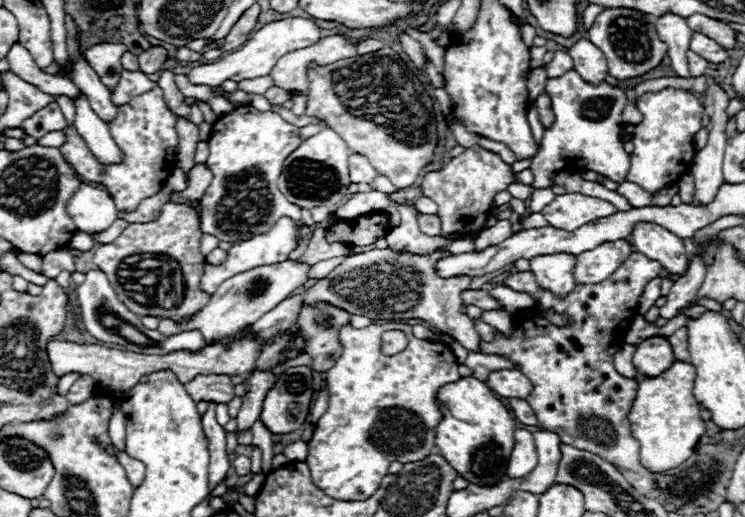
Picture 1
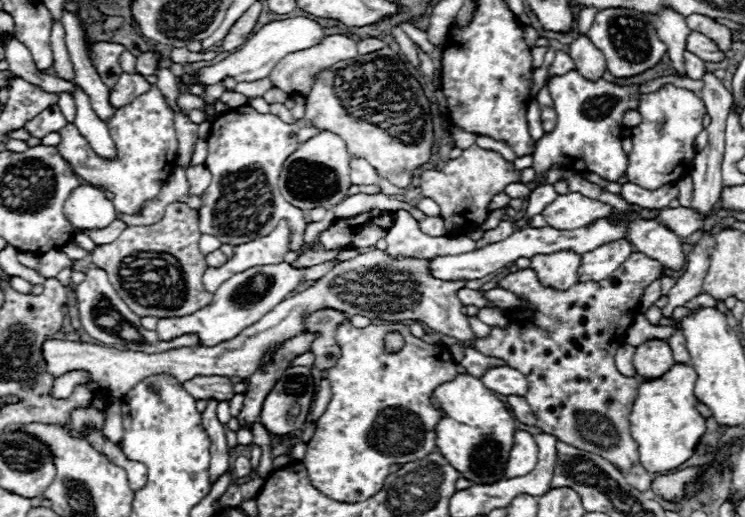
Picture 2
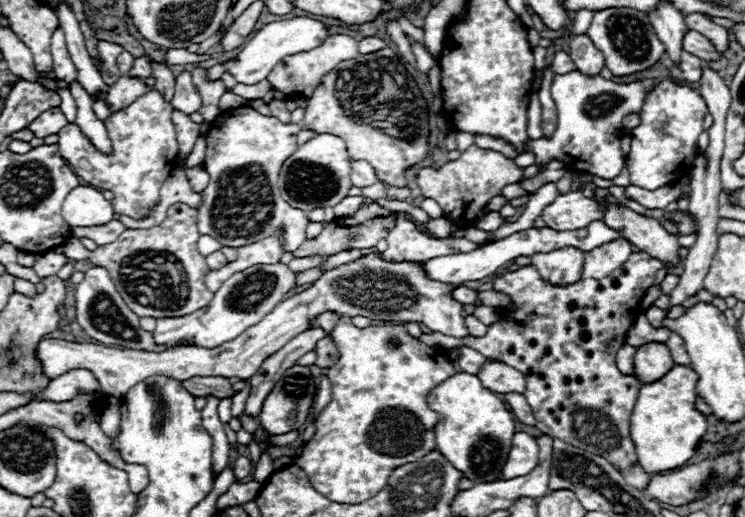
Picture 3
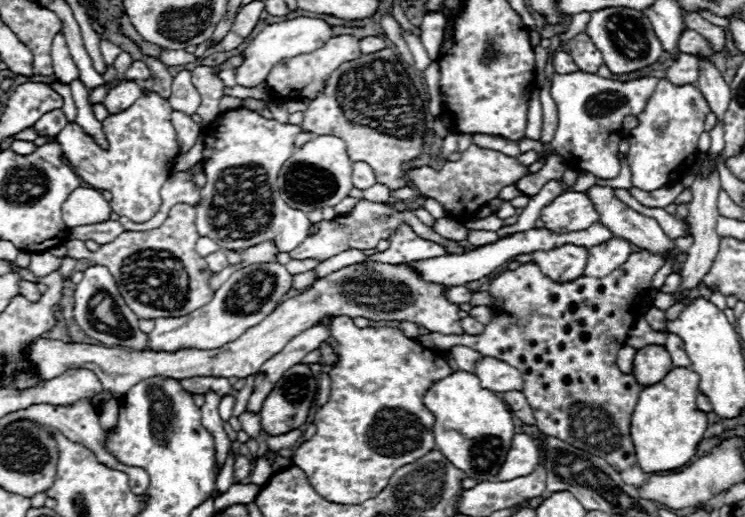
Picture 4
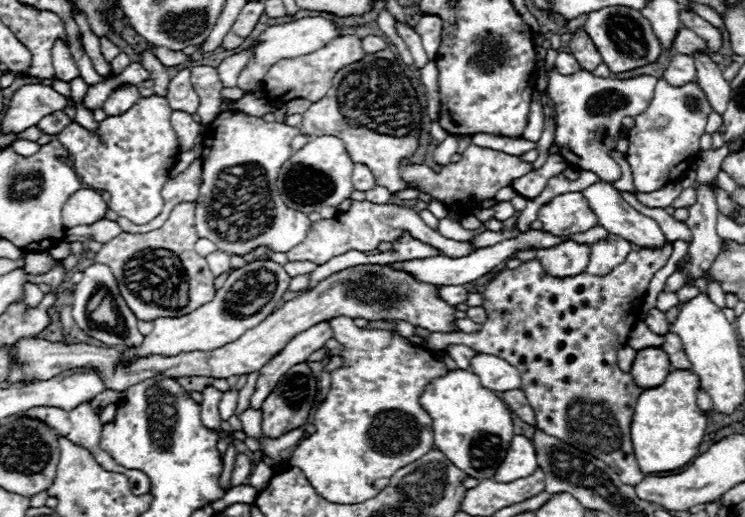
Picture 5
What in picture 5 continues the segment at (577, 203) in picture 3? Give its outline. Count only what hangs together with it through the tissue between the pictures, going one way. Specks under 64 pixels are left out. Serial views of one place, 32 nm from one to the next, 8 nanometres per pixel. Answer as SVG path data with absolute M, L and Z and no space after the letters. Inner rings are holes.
M566 192L556 196L540 208L538 220L544 224L542 230L556 236L584 232L598 222L596 214L588 206L588 200L580 192Z

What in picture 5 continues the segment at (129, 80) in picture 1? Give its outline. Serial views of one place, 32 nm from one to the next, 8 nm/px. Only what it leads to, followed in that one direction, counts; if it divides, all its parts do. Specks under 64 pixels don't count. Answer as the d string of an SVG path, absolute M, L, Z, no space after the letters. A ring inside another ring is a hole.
M122 84L122 86L118 86L108 98L106 98L106 102L104 102L104 112L108 114L108 116L112 116L112 114L122 114L124 110L128 110L136 100L140 98L140 92L138 92L138 86L134 86L134 84Z

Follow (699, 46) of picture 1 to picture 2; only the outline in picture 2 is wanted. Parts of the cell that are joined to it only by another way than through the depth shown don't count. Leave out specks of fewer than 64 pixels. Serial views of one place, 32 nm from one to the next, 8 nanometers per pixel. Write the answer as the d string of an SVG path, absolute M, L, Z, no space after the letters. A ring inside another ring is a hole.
M694 32L692 36L688 36L688 50L704 58L706 62L722 62L726 58L726 54L716 46L716 42L712 42L700 32Z

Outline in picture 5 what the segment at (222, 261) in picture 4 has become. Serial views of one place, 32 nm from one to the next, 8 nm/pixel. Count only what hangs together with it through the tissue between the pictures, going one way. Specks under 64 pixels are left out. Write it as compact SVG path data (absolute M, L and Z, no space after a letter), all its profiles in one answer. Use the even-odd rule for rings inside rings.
M216 250L216 252L208 254L206 262L208 262L208 266L210 266L210 270L212 270L214 276L222 274L224 270L230 268L230 256L226 252L222 252L222 250Z

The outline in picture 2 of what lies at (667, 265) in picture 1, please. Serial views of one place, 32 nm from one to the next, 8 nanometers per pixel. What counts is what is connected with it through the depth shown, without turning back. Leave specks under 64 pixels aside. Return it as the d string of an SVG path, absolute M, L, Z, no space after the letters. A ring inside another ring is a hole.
M634 220L630 224L626 240L636 246L638 252L662 262L662 266L668 270L678 272L686 266L682 240L654 220Z

